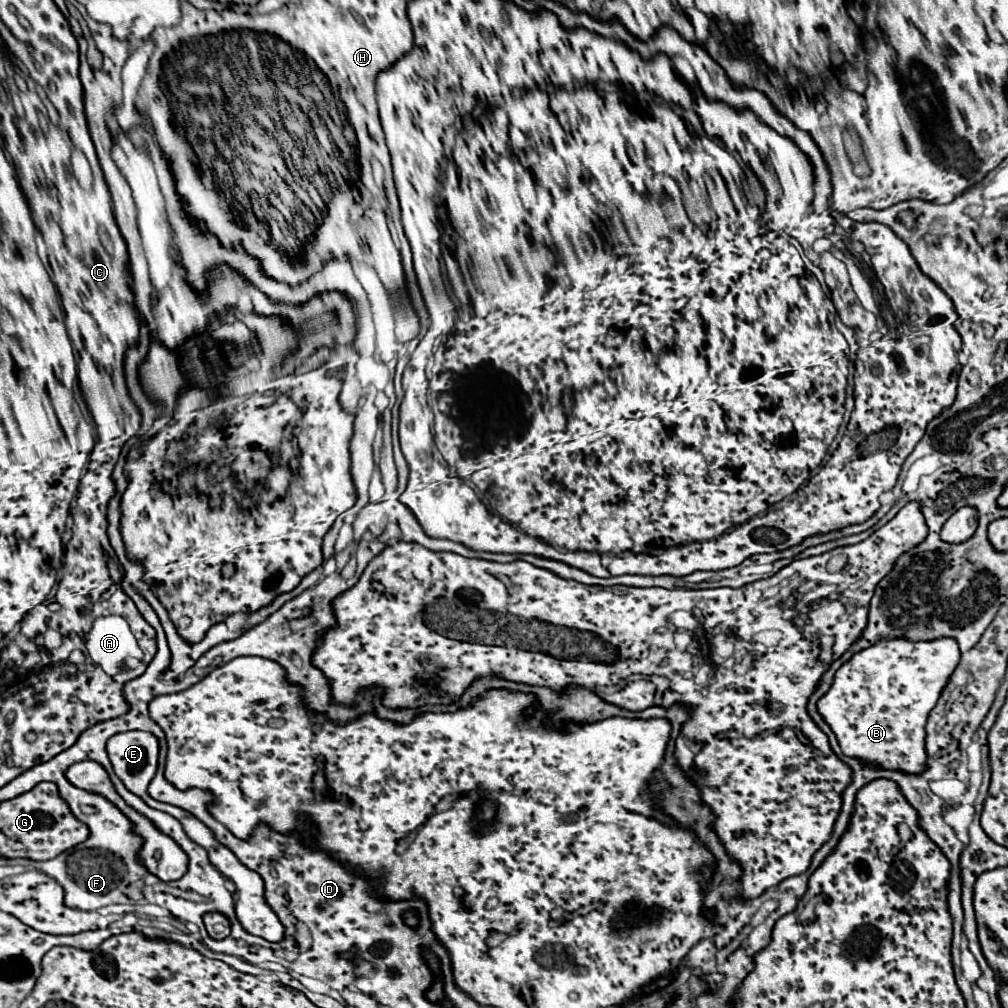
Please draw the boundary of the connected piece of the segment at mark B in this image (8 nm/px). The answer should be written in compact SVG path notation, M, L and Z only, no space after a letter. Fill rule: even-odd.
M942 636L924 642L912 642L908 638L880 638L872 646L856 652L846 664L842 664L836 670L830 690L818 700L816 706L824 722L836 734L840 748L846 756L856 756L862 762L878 764L882 768L918 774L926 764L924 724L928 712L938 702L958 662L960 662L960 648L954 638Z

